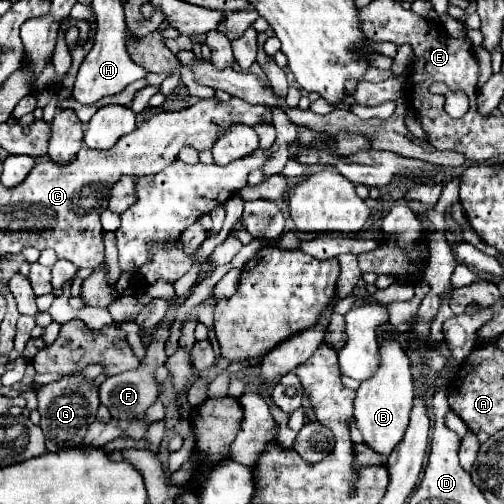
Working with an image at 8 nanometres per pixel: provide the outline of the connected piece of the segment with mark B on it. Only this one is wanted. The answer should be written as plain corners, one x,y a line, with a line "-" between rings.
386,341
380,347
380,367
370,381
364,381
356,391
354,399
354,419
362,433
362,441
376,453
390,455
392,449
402,441
404,431
410,421
410,411
414,403
414,383
410,361
396,341

